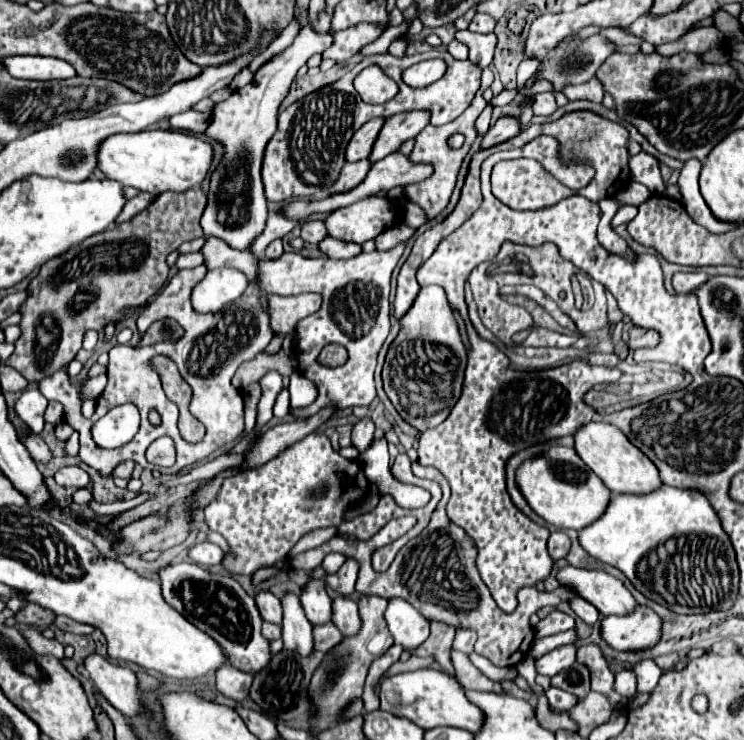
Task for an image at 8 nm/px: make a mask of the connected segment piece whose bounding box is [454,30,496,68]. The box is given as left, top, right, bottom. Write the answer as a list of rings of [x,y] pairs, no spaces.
[[[458,30],[456,40],[468,44],[470,48],[470,60],[480,64],[482,68],[486,68],[492,62],[494,56],[494,48],[496,48],[496,34],[488,32],[488,34],[472,34],[468,30]]]

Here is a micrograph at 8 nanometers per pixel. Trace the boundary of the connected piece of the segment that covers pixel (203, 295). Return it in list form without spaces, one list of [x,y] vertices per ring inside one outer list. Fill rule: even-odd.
[[[216,268],[206,272],[206,276],[192,290],[192,308],[198,314],[218,312],[228,304],[228,300],[236,300],[246,288],[246,276],[242,272],[230,268]]]

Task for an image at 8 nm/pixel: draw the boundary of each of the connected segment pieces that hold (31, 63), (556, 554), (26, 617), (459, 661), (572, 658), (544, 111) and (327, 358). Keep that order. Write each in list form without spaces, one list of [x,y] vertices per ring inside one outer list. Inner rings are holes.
[[[10,56],[2,62],[14,78],[24,80],[54,80],[76,76],[76,70],[68,62],[48,56]]]
[[[554,532],[550,534],[550,540],[548,540],[548,554],[554,562],[566,558],[570,552],[570,538],[562,532]]]
[[[28,602],[22,610],[18,610],[14,614],[16,622],[18,624],[28,624],[28,626],[36,626],[36,628],[46,628],[46,626],[52,626],[52,620],[54,620],[54,614],[52,610],[46,610],[42,606],[36,606],[32,602]]]
[[[452,652],[452,662],[456,668],[456,680],[464,686],[464,690],[480,690],[480,692],[496,692],[502,694],[502,684],[486,678],[464,652]]]
[[[560,646],[544,654],[542,658],[536,660],[536,672],[544,676],[554,676],[560,670],[566,670],[576,662],[576,650],[578,650],[576,646]]]
[[[542,92],[542,94],[534,94],[532,96],[532,110],[534,114],[540,114],[540,116],[548,116],[556,110],[556,100],[550,92]]]
[[[330,344],[330,346],[326,346],[326,348],[320,352],[318,362],[324,364],[324,366],[340,366],[340,364],[346,362],[346,358],[348,358],[348,354],[346,354],[344,346],[340,346],[340,344]]]

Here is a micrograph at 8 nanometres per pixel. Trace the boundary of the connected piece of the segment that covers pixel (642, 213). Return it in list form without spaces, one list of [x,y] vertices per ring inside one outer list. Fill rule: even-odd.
[[[650,196],[638,206],[638,216],[630,222],[630,236],[646,246],[660,252],[668,262],[682,266],[718,266],[724,264],[724,234],[712,234],[696,224],[684,206],[666,196]]]

